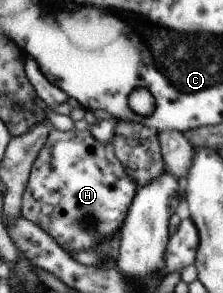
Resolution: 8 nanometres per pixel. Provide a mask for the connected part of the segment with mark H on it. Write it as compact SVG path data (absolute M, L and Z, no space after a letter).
M51 128L43 148L39 150L31 165L21 196L20 214L51 236L59 248L73 254L95 248L103 238L116 236L122 222L126 220L134 193L134 179L126 173L110 143L99 142L88 130L79 131L73 128L63 132Z

